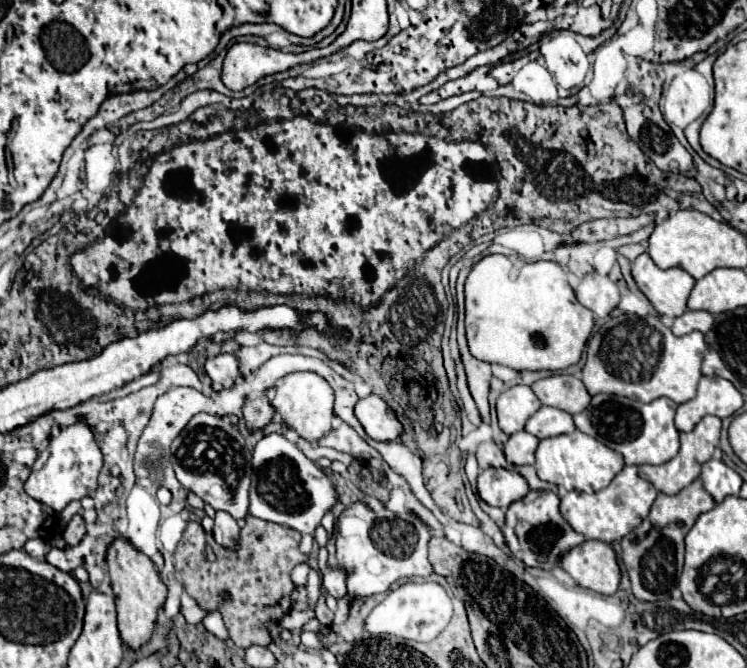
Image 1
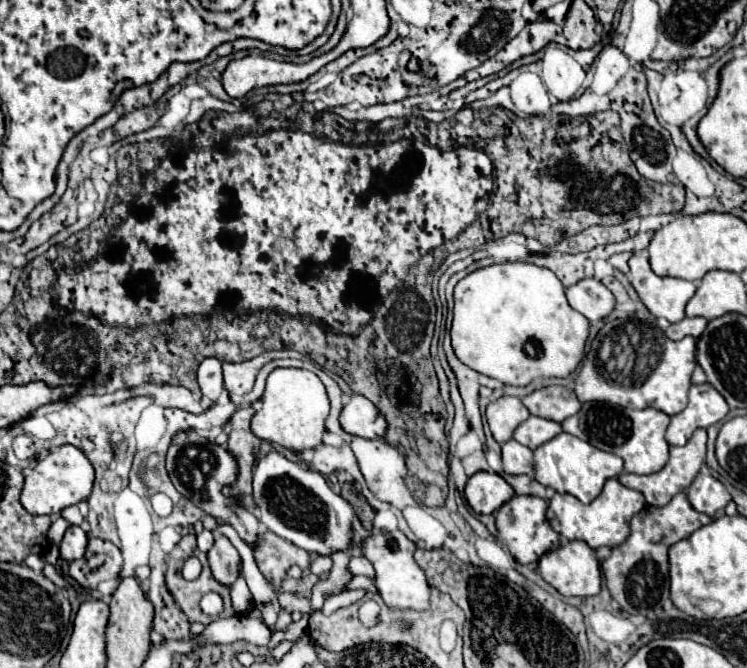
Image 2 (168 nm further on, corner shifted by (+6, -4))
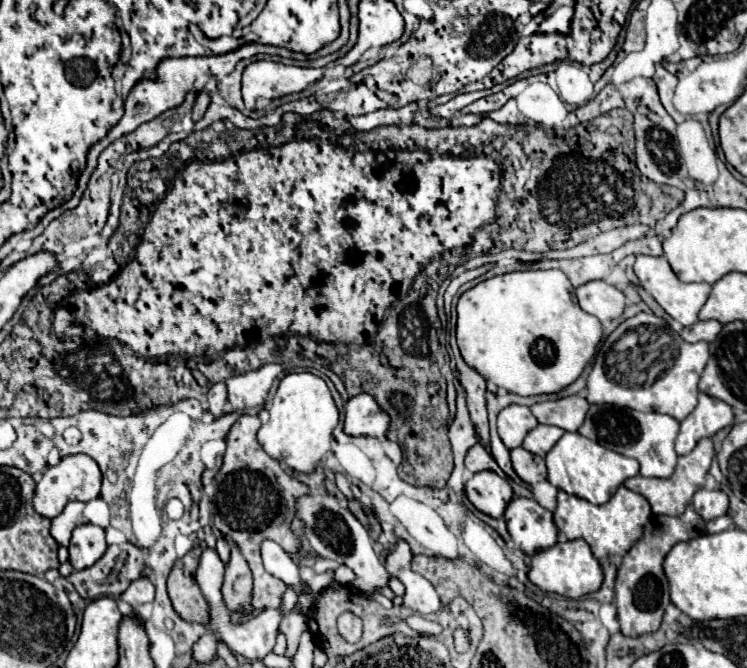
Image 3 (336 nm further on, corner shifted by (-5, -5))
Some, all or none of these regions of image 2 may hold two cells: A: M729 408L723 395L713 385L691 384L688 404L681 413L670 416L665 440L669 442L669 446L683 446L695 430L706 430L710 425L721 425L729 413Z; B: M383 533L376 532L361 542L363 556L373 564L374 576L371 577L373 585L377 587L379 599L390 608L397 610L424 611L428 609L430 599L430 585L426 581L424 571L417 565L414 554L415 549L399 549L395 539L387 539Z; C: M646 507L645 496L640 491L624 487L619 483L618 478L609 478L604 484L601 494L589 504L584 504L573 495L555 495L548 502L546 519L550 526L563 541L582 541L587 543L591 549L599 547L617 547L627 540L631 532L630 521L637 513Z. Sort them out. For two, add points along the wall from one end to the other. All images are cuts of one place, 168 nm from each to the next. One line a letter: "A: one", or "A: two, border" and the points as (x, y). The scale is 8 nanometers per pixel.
A: one
B: one
C: one

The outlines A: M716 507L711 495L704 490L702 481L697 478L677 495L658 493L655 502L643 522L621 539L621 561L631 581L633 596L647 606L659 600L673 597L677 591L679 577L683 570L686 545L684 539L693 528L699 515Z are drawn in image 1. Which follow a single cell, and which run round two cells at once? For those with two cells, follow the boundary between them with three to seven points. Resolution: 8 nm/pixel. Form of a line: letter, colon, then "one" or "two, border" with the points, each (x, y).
A: one

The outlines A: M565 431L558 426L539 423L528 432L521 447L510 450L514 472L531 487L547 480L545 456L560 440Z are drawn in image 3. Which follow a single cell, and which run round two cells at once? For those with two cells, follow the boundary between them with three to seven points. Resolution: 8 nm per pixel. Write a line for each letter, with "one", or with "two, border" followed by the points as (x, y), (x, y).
A: two, border (521, 447), (533, 453), (544, 458)

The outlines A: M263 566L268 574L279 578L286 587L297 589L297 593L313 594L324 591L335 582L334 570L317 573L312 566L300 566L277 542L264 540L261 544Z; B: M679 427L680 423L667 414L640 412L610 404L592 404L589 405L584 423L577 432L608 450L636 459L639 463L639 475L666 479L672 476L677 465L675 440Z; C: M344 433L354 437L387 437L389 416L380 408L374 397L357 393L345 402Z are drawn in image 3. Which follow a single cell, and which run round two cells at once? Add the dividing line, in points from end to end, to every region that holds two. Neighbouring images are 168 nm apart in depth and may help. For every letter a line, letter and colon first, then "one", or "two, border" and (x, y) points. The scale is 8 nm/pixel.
A: two, border (299, 567), (300, 577), (310, 587), (312, 592)
B: one
C: one

